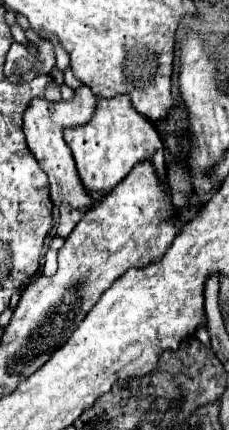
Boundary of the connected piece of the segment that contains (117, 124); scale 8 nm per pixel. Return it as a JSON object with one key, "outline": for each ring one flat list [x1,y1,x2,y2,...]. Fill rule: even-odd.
{"outline":[[125,94,113,96,109,100,101,98,97,102,93,118,87,124,73,126,69,130,65,128,65,142,73,152,79,178,87,192,105,194,107,190,113,190,119,184,119,180,125,178,131,172,131,168,143,160,151,160,161,178,167,176,165,146,157,128,147,116,139,114,133,108,133,102]]}

